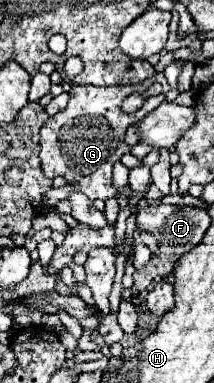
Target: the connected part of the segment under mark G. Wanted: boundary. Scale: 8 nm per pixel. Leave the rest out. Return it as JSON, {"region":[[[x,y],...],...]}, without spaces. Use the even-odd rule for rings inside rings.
{"region":[[[156,74],[150,80],[134,86],[72,86],[72,90],[68,92],[68,106],[46,120],[40,130],[40,160],[44,174],[48,178],[56,178],[58,174],[66,176],[66,180],[70,184],[76,184],[80,192],[86,194],[90,200],[108,200],[116,196],[116,190],[112,186],[112,166],[120,160],[122,154],[130,152],[130,146],[124,144],[126,128],[152,112],[164,100],[164,94],[168,90],[170,86],[164,74]],[[154,82],[160,82],[164,86],[164,92],[158,96],[148,96],[142,108],[134,114],[124,114],[122,102],[126,100],[126,96],[134,92],[146,92]]]}

